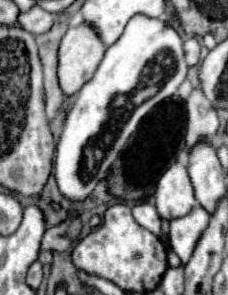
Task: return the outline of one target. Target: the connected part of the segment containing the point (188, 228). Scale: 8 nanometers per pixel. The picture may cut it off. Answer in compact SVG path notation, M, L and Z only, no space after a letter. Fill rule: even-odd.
M196 204L186 216L170 220L170 248L184 264L190 260L196 240L204 230L204 224L208 224L208 212L200 204Z

